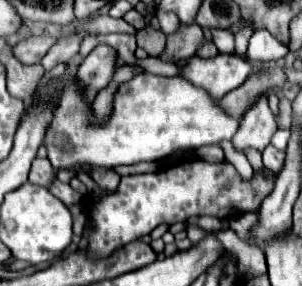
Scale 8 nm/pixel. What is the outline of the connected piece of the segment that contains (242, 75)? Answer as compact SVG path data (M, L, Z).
M217 54L211 60L193 56L189 58L187 66L181 68L181 76L205 88L217 100L221 100L227 92L239 88L239 84L245 84L251 72L251 64L237 54Z

